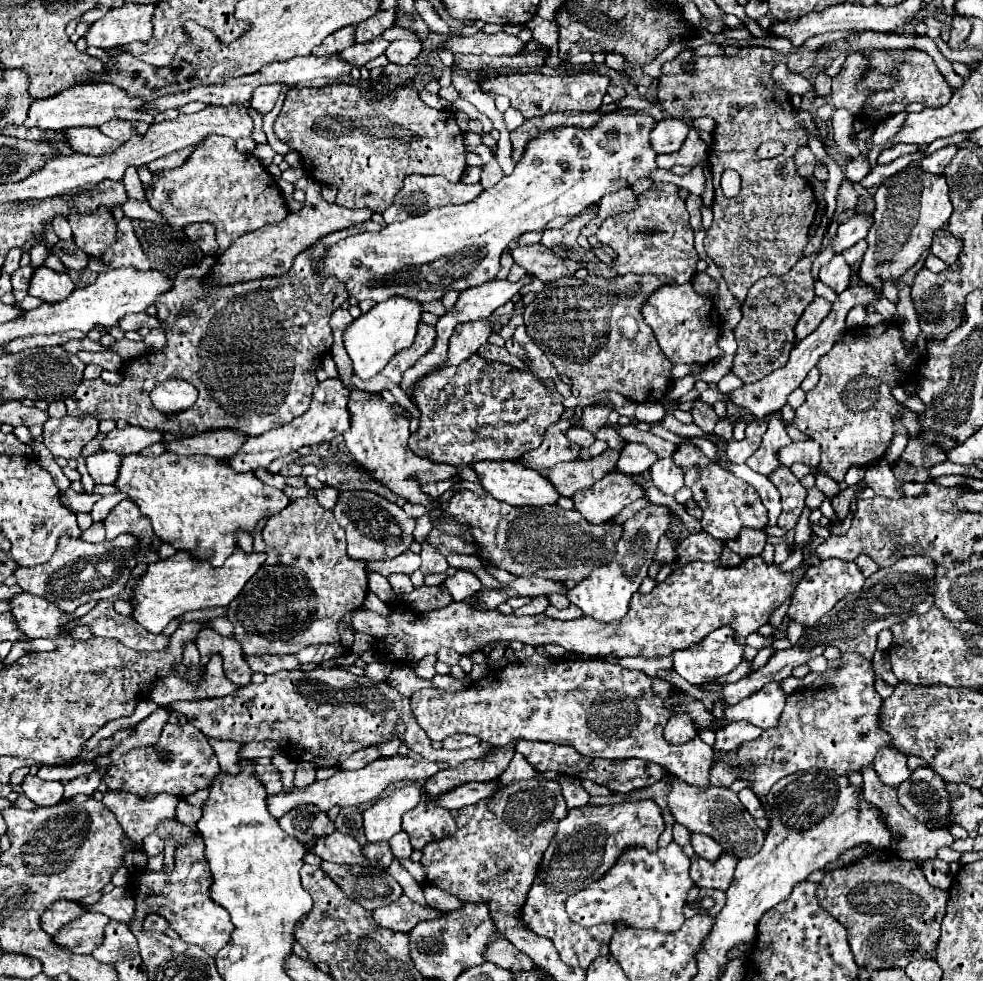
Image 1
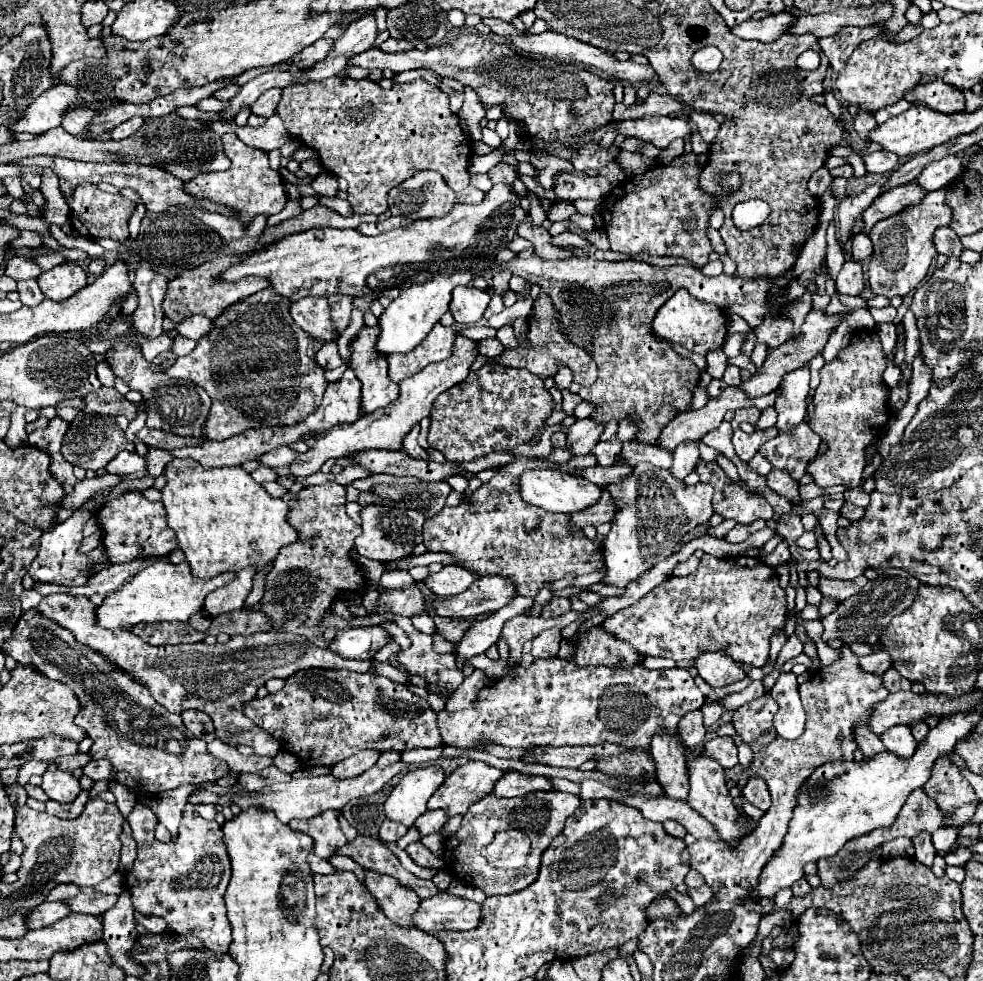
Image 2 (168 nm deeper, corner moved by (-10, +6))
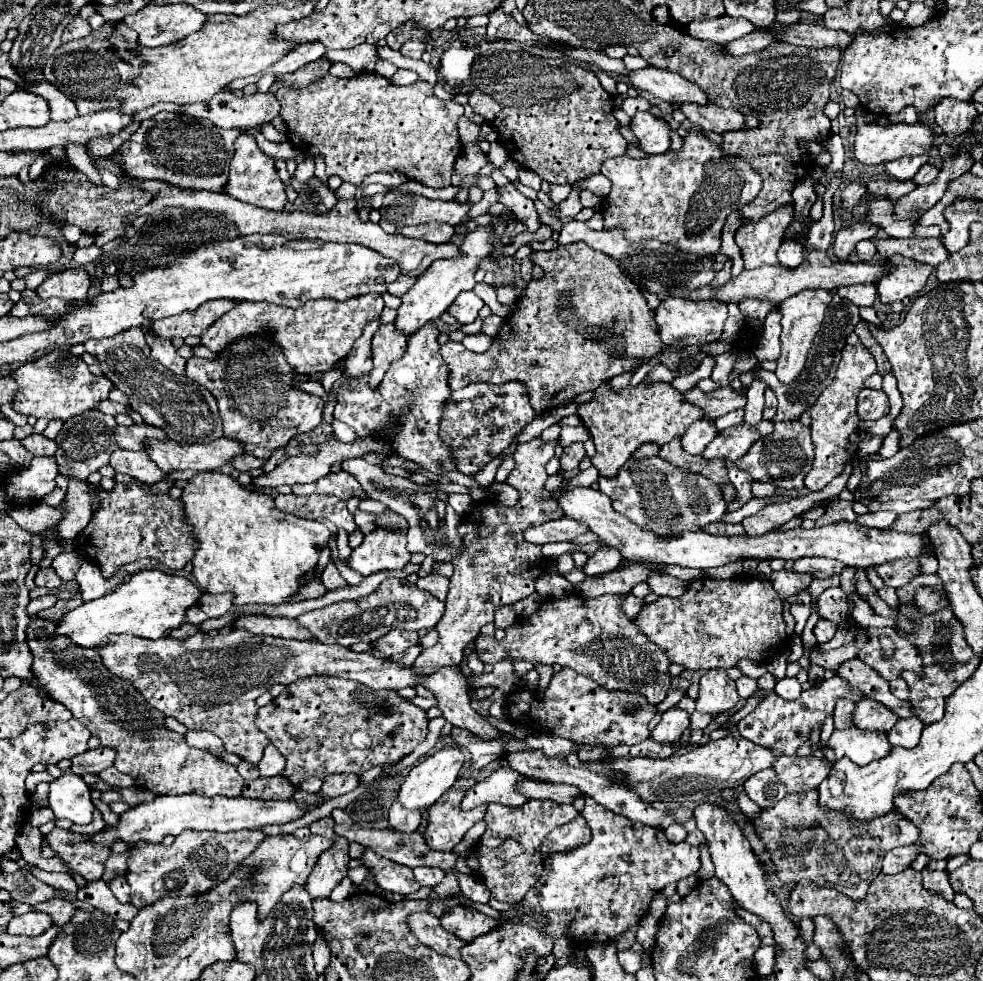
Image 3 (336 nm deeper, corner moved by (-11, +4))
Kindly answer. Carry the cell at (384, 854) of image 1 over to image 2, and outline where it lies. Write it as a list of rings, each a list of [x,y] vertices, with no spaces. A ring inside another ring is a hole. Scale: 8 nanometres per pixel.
[[[385,819],[383,825],[381,825],[381,829],[379,829],[379,837],[381,837],[383,841],[397,841],[399,837],[403,837],[403,835],[407,833],[407,829],[409,829],[409,827],[405,827],[405,825],[401,825],[401,823],[395,823],[395,821],[391,821],[391,819]]]

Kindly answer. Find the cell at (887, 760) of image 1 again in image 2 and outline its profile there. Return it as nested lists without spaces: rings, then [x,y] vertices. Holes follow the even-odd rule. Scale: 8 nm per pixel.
[[[895,725],[891,729],[887,729],[883,735],[881,735],[881,741],[885,745],[887,751],[893,751],[895,755],[901,755],[901,757],[909,757],[913,755],[915,747],[917,747],[917,741],[911,733],[911,727],[903,727],[903,725]]]

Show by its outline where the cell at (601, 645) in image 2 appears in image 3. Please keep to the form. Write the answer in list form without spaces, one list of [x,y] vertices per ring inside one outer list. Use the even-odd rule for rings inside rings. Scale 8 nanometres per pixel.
[[[578,593],[566,595],[564,599],[546,599],[538,611],[534,611],[528,617],[518,617],[516,623],[506,631],[506,637],[502,641],[496,641],[494,637],[478,635],[474,639],[474,645],[478,649],[478,655],[484,663],[496,663],[504,657],[512,659],[528,659],[532,663],[546,663],[546,665],[562,665],[570,667],[590,679],[594,679],[598,685],[606,689],[626,689],[626,691],[640,691],[648,697],[650,703],[660,703],[666,697],[666,691],[670,687],[670,673],[668,673],[668,657],[666,653],[646,639],[646,635],[634,625],[632,619],[628,619],[620,611],[620,599],[622,595],[602,595],[594,599],[586,599]]]

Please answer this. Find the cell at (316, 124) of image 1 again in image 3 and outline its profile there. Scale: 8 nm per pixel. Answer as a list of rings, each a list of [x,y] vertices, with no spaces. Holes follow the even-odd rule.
[[[358,73],[350,79],[326,75],[306,89],[278,89],[276,99],[282,105],[280,117],[288,127],[288,141],[306,155],[324,155],[326,175],[338,175],[342,181],[360,185],[364,177],[376,171],[398,171],[432,189],[450,187],[454,161],[462,151],[456,123],[464,115],[464,107],[454,99],[438,99],[426,81],[398,87],[376,73]]]

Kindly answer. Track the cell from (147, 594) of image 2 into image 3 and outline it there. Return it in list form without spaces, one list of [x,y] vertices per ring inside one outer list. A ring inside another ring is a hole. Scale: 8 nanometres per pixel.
[[[146,569],[134,573],[116,591],[68,611],[58,623],[56,631],[60,635],[68,635],[80,647],[92,649],[104,645],[110,633],[130,633],[146,639],[160,639],[168,629],[176,629],[186,621],[186,611],[196,605],[200,597],[202,591],[186,577],[166,575],[158,569]]]

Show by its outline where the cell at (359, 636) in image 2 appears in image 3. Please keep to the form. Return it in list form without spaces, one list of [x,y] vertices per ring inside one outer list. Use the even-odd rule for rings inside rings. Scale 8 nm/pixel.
[[[392,631],[388,635],[382,635],[376,643],[370,643],[374,651],[380,651],[386,657],[392,657],[396,653],[404,653],[408,647],[418,643],[418,635],[414,631]]]

